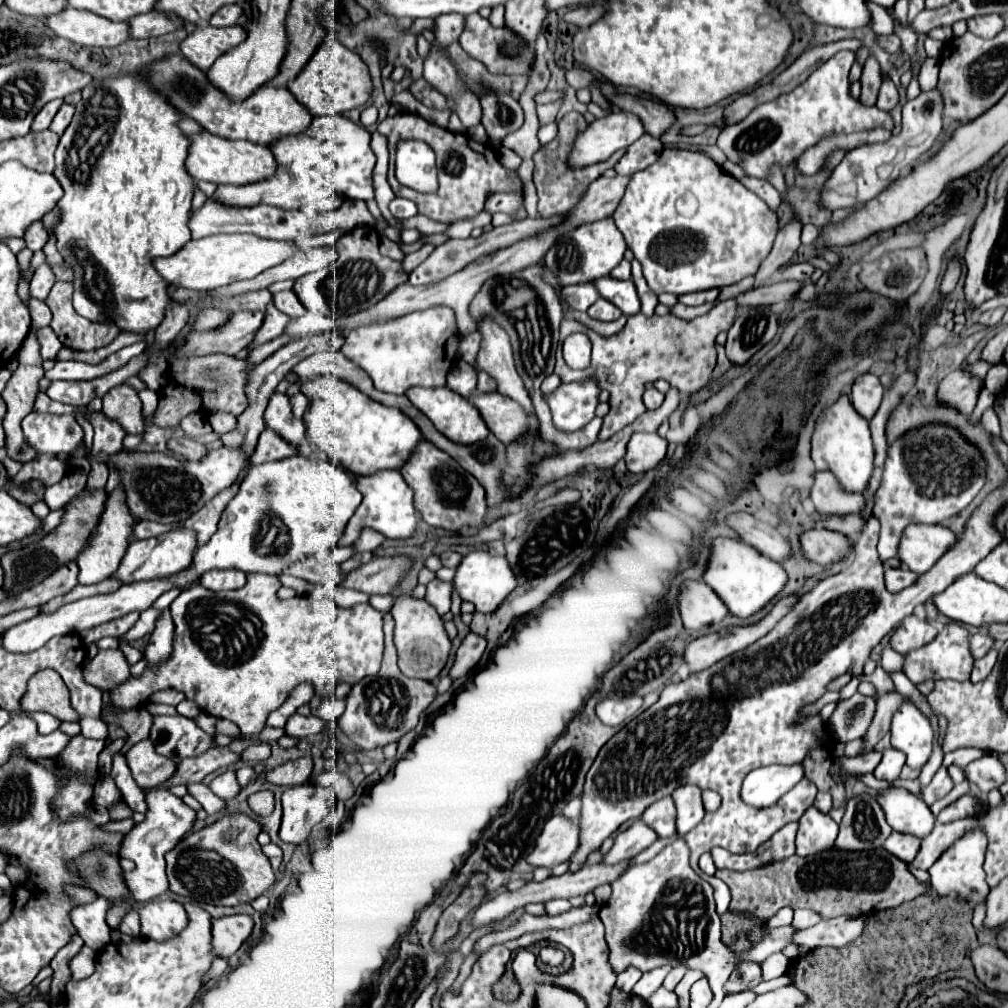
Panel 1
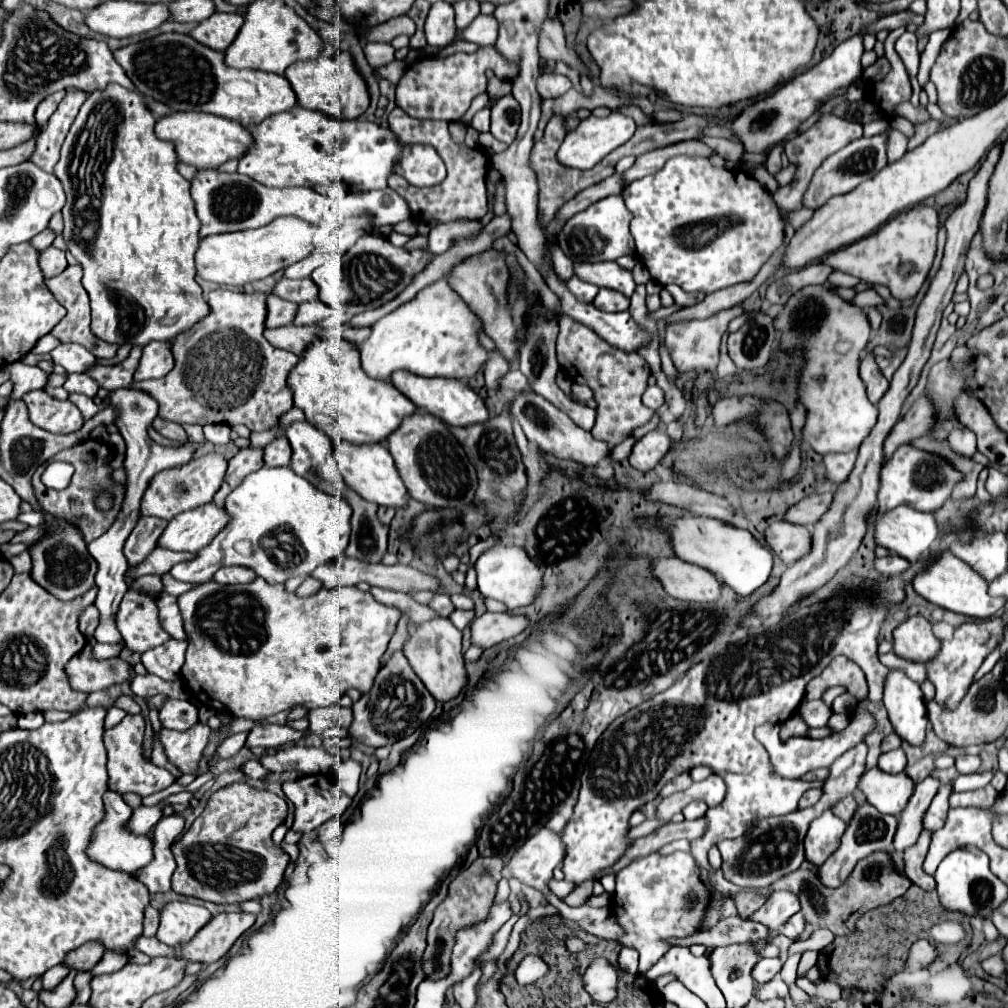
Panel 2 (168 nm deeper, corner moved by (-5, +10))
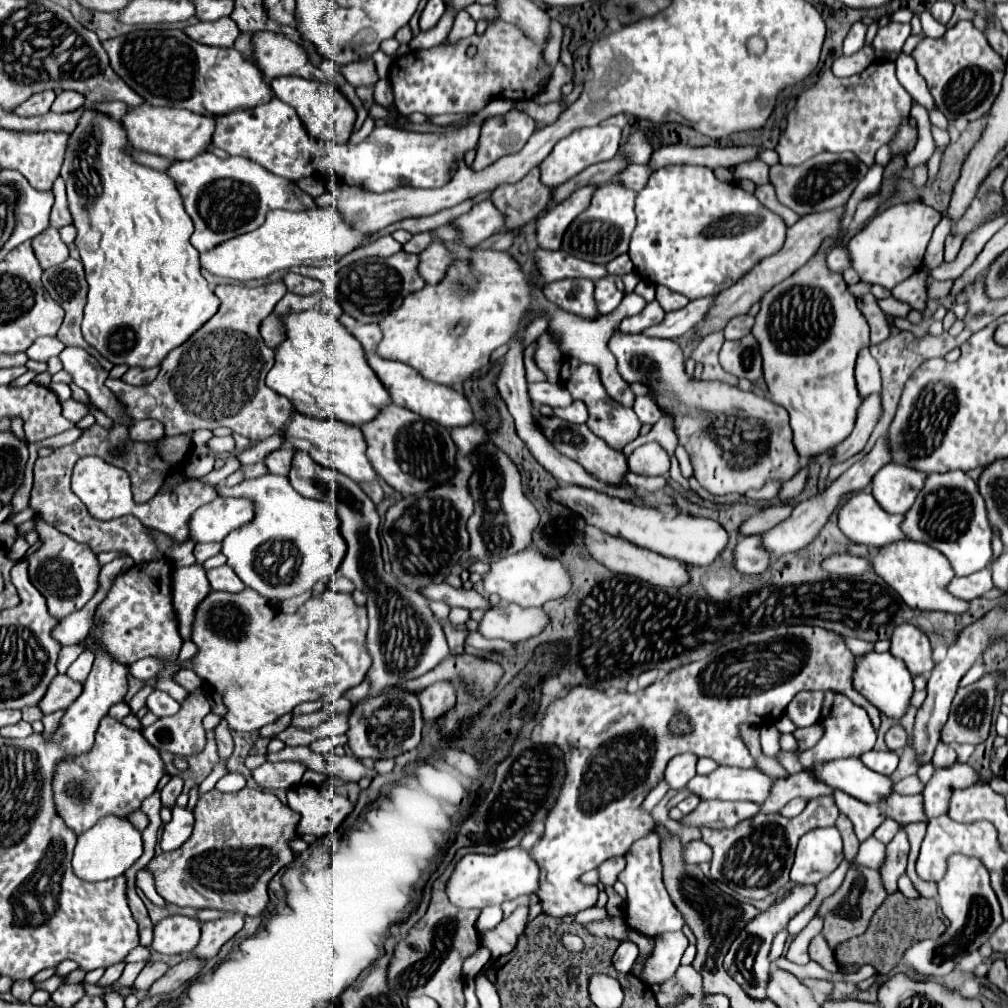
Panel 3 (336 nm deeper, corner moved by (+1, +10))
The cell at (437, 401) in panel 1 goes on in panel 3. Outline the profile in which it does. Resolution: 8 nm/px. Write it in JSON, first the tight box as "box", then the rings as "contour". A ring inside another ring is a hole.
{"box":[368,353,474,429],"contour":[[[374,353],[368,355],[368,363],[374,369],[374,373],[380,377],[380,381],[384,383],[384,387],[390,391],[392,395],[392,403],[410,409],[422,417],[428,417],[432,421],[438,421],[440,425],[454,429],[454,427],[468,427],[474,421],[474,413],[470,407],[470,401],[464,393],[454,391],[448,385],[436,385],[432,381],[424,381],[424,377],[408,367],[406,363],[398,363],[398,361],[390,361],[390,359],[382,359]]]}

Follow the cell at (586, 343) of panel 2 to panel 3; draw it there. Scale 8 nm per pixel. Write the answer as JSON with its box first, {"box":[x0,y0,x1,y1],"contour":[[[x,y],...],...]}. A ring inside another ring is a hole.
{"box":[560,357,642,451],"contour":[[[572,357],[572,359],[566,359],[566,361],[562,363],[560,383],[570,391],[570,395],[572,395],[574,399],[580,399],[580,401],[588,407],[588,413],[590,413],[590,417],[588,417],[588,421],[586,421],[588,429],[592,429],[592,433],[596,433],[600,439],[604,439],[612,449],[618,449],[618,451],[620,451],[626,443],[630,443],[630,441],[634,441],[634,439],[638,437],[640,427],[642,427],[640,419],[636,417],[636,413],[634,413],[630,407],[616,405],[616,403],[608,397],[608,393],[606,393],[602,381],[600,381],[600,373],[596,371],[596,365],[588,365],[588,363],[576,361],[574,357]]]}

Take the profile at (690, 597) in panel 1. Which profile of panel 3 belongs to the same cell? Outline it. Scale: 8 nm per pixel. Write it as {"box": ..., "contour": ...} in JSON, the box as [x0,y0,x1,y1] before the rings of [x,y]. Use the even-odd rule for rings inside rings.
{"box":[586,535,690,587],"contour":[[[586,535],[586,543],[588,543],[588,549],[590,549],[592,557],[596,561],[604,563],[614,573],[630,575],[630,577],[642,579],[642,581],[646,581],[650,585],[656,585],[656,587],[684,587],[690,581],[690,573],[688,573],[688,567],[684,563],[680,563],[676,559],[662,557],[662,555],[658,555],[654,551],[648,551],[644,547],[636,547],[634,543],[630,543],[626,539],[606,537],[606,541],[594,541],[592,537]]]}

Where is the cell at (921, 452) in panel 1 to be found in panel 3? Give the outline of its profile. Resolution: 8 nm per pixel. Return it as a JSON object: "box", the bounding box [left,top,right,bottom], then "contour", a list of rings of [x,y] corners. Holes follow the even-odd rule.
{"box":[872,463,926,513],"contour":[[[888,463],[874,475],[872,495],[888,513],[906,513],[914,505],[926,477],[918,469]]]}

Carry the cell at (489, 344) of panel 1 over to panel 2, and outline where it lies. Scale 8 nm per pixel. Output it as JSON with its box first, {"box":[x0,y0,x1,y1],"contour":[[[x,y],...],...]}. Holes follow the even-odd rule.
{"box":[446,249,516,361],"contour":[[[488,249],[484,253],[472,255],[470,259],[460,261],[448,275],[446,281],[448,285],[478,313],[478,317],[484,323],[484,333],[490,335],[496,343],[496,347],[502,351],[502,355],[508,361],[514,361],[516,357],[516,325],[512,323],[508,301],[506,301],[506,285],[508,285],[508,267],[506,267],[506,253]]]}

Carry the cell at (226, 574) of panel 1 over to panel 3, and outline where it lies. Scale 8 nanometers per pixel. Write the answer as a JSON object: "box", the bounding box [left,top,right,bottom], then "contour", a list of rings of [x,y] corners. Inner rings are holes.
{"box":[206,565,244,593],"contour":[[[228,565],[216,567],[206,571],[210,587],[214,591],[230,591],[230,593],[238,593],[240,589],[244,589],[244,583],[240,581],[240,577],[236,577],[236,573],[232,573],[232,569],[228,569]]]}

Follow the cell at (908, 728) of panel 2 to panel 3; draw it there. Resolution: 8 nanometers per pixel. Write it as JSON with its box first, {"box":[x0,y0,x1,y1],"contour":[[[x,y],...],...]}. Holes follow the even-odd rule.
{"box":[854,653,914,721],"contour":[[[868,653],[864,657],[858,659],[858,665],[856,665],[856,673],[854,673],[854,687],[880,711],[884,713],[886,717],[894,719],[894,721],[900,721],[906,711],[908,711],[908,705],[910,705],[910,699],[912,699],[912,693],[914,693],[914,685],[912,685],[912,675],[910,671],[906,669],[906,665],[896,659],[894,655],[890,653]]]}

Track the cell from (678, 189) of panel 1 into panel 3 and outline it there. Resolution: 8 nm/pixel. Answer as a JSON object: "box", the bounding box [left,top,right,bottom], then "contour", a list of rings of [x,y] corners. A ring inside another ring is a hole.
{"box":[630,165,786,299],"contour":[[[668,165],[654,171],[648,185],[636,195],[636,217],[638,223],[630,239],[630,259],[638,275],[652,285],[666,285],[688,299],[718,295],[732,287],[760,259],[780,251],[786,239],[786,225],[776,213],[768,211],[740,185],[718,181],[712,169],[702,165]]]}

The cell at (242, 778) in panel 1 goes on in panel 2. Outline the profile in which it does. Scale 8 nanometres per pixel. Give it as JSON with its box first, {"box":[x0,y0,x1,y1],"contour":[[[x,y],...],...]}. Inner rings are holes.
{"box":[260,745,342,775],"contour":[[[290,745],[278,749],[276,755],[264,755],[260,763],[270,771],[298,771],[302,775],[326,773],[342,759],[338,755],[328,753],[322,747],[306,747],[306,745]]]}

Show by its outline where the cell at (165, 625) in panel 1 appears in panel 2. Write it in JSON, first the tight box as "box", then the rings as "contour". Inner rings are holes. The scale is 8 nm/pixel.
{"box":[142,639,186,681],"contour":[[[170,639],[166,645],[146,651],[142,655],[142,665],[148,669],[148,673],[158,675],[166,681],[174,681],[180,677],[180,669],[184,665],[184,653],[186,653],[186,641]]]}

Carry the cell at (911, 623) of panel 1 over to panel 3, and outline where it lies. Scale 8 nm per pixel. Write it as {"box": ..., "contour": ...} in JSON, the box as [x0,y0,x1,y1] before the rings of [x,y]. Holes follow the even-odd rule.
{"box":[890,623,934,675],"contour":[[[912,623],[898,625],[892,631],[892,647],[890,653],[898,659],[902,659],[912,675],[924,675],[930,673],[934,667],[932,659],[932,647],[922,629],[918,629]]]}

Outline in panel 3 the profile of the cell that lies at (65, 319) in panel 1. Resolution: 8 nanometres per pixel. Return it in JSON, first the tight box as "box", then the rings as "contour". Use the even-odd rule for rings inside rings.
{"box":[42,259,112,371],"contour":[[[66,259],[64,263],[46,269],[46,271],[42,273],[42,285],[44,285],[44,289],[50,293],[50,297],[52,297],[54,301],[58,301],[60,307],[66,311],[64,323],[60,325],[56,337],[58,337],[66,347],[82,347],[82,349],[86,349],[94,359],[98,359],[98,363],[100,363],[106,371],[110,371],[110,369],[112,369],[112,363],[110,363],[106,357],[102,357],[96,349],[92,349],[92,345],[88,345],[88,343],[84,341],[82,333],[80,333],[82,309],[84,309],[84,305],[86,305],[86,291],[88,291],[88,285],[86,285],[86,279],[84,279],[84,267],[82,267],[82,263],[76,261],[76,259]]]}

